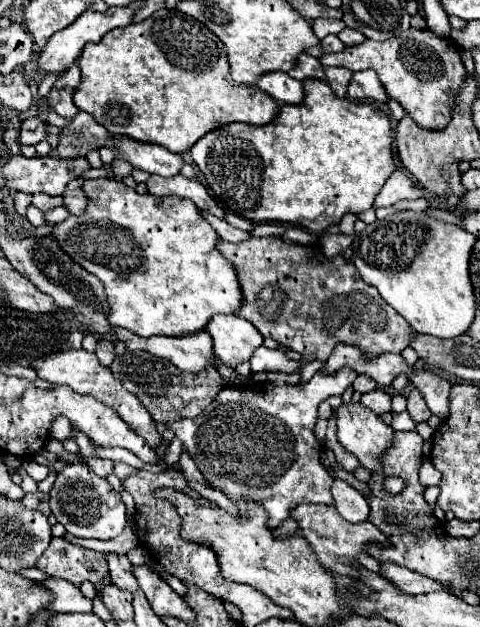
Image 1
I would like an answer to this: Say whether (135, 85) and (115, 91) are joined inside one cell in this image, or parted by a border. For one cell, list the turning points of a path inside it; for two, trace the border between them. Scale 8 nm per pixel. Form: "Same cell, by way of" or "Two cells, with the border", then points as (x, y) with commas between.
Same cell, by way of (126, 90)

